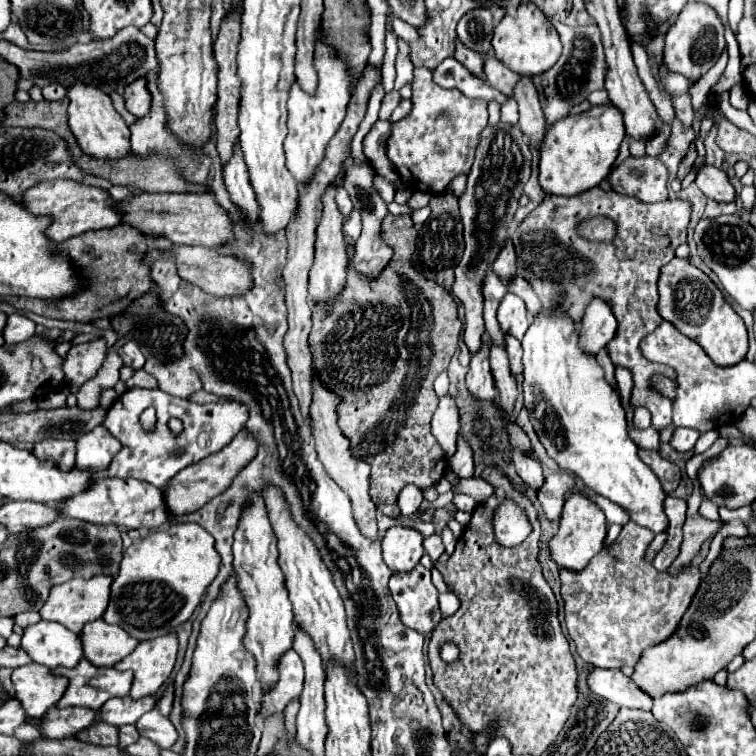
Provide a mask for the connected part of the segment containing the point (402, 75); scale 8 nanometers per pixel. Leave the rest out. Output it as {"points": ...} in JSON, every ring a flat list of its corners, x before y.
{"points":[[397,38,399,46,399,56,397,56,397,80,395,80,395,90,401,90,405,84,411,84,413,80,413,64,409,60,409,46,401,38]]}

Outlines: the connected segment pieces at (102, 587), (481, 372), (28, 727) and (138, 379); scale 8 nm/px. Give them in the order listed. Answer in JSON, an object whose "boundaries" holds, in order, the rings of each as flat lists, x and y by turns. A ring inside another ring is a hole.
{"boundaries":[[[93,576,89,580,67,580,65,584,59,584,57,588,51,588,51,594,45,602,45,606,41,608,41,618,51,620,51,622,59,622,65,628,69,628,75,634,81,634,83,626,87,622,93,622,97,618,103,616,107,604,109,604,109,588,111,588,113,578,111,576]],[[483,344,481,350,471,356,471,364,469,364,469,372,467,372,467,388,475,400,491,400,491,398,499,396,499,392,493,384,491,368,489,368,487,344]],[[27,722,27,724,21,724,21,726,15,730,15,736,17,736,19,740,23,740,23,742,33,742,33,740,39,736,39,730,37,730,31,722]],[[141,368,127,380,127,388,157,388,157,380]]]}

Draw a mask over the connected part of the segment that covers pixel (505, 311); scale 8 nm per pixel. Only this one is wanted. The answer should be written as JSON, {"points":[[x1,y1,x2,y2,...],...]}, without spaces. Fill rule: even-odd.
{"points":[[507,292,505,298,501,300,497,318,499,318,501,330,503,330,505,334,515,336,517,340,521,340,521,336,523,336,525,330,529,328,529,318,527,318,525,302,523,302,519,296,511,294,511,292]]}

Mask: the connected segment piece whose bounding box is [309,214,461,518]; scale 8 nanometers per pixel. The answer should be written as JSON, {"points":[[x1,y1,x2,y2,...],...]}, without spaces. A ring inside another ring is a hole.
{"points":[[387,214,385,220,381,222,381,230,383,230,383,236,385,236,385,242,393,248,393,260,385,266,385,272,381,272,381,276,377,276,377,280,365,280,365,276,361,276,355,268,353,268,353,262,347,266,347,282,345,282,345,288,337,294,337,300,331,300,327,306,321,308,321,304,315,304,313,306,313,330,309,334,309,350,311,350,311,356,313,356,313,372,315,376,321,380,321,384,325,384,325,388,331,388,331,392,337,392,337,396,341,396,341,404,337,408,337,416,339,416,339,428,341,432,349,438,351,442,351,452,353,456,365,460,369,466,371,466,371,474,369,474,369,494,371,494,371,500,375,502,375,506,389,518,397,518,399,516,399,506,397,506,397,496,399,492,407,486,407,484,415,484,417,488,425,490,425,488,431,488,435,486,447,472,447,456,443,452,443,448,439,446,439,442,435,440,435,436,431,434,431,416,437,408,437,394,433,390,433,380,435,376,449,366,449,360,451,356,455,354,457,350,457,344,459,344,459,334,461,334,461,322,457,318,457,306,449,294,449,290,445,290,443,286,437,286,435,282,427,280,423,274,419,274,415,268,413,268,413,252,415,252,415,238,417,238,417,232,413,228,413,220,409,214,399,214,399,216,393,216,393,214]]}

